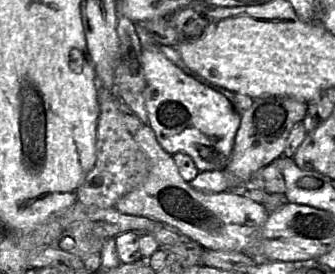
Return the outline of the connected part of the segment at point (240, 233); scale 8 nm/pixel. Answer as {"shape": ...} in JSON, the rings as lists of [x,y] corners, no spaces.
{"shape":[[[143,125],[133,135],[133,139],[144,153],[148,161],[148,174],[143,184],[123,196],[115,205],[120,213],[144,217],[166,224],[200,244],[204,249],[216,251],[241,252],[250,256],[260,254],[263,227],[270,212],[259,203],[241,195],[240,191],[224,191],[205,193],[193,188],[179,173],[171,154],[167,153],[159,144],[153,130]]]}

